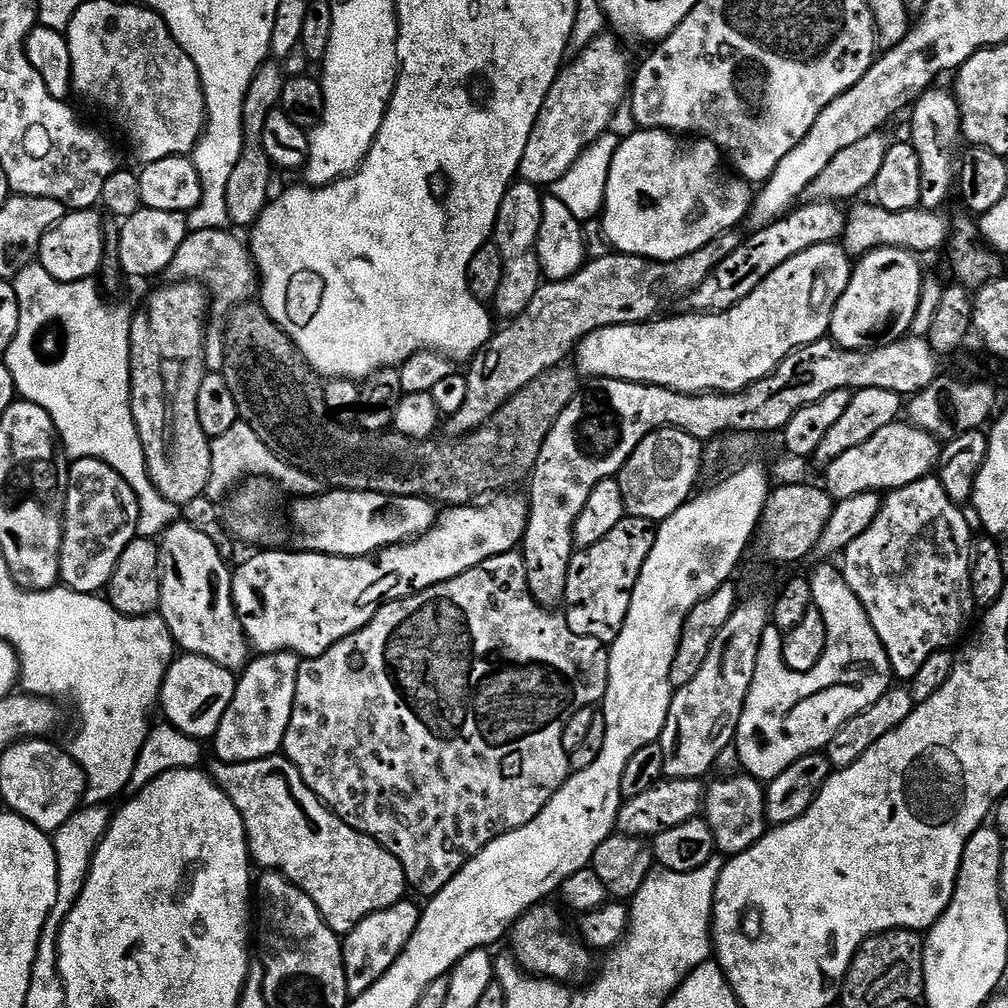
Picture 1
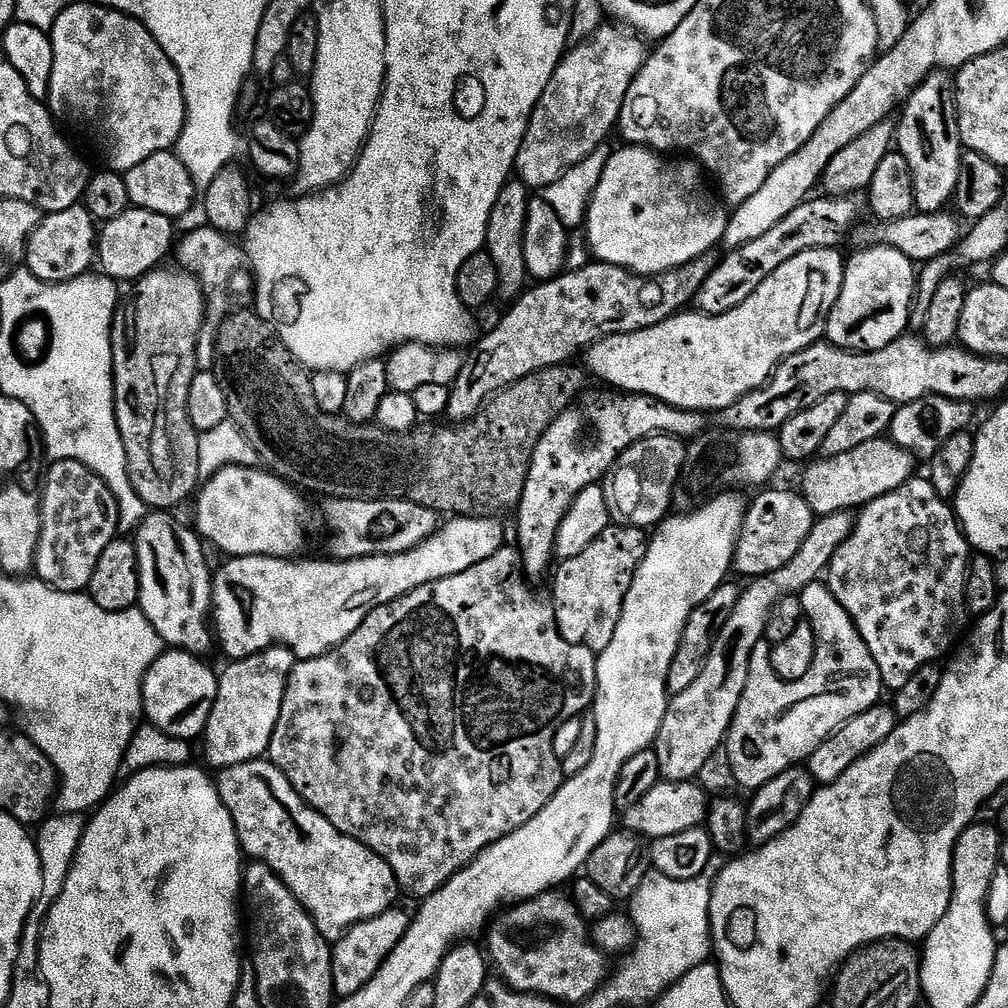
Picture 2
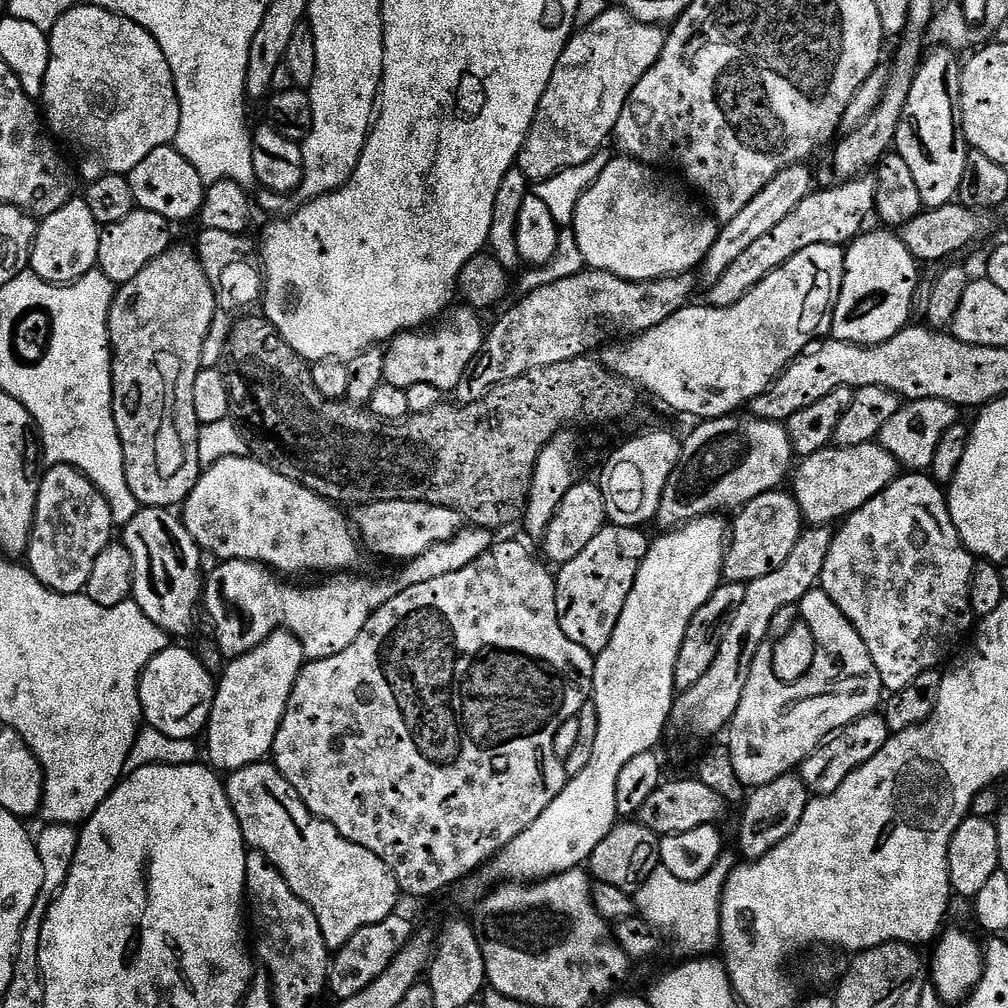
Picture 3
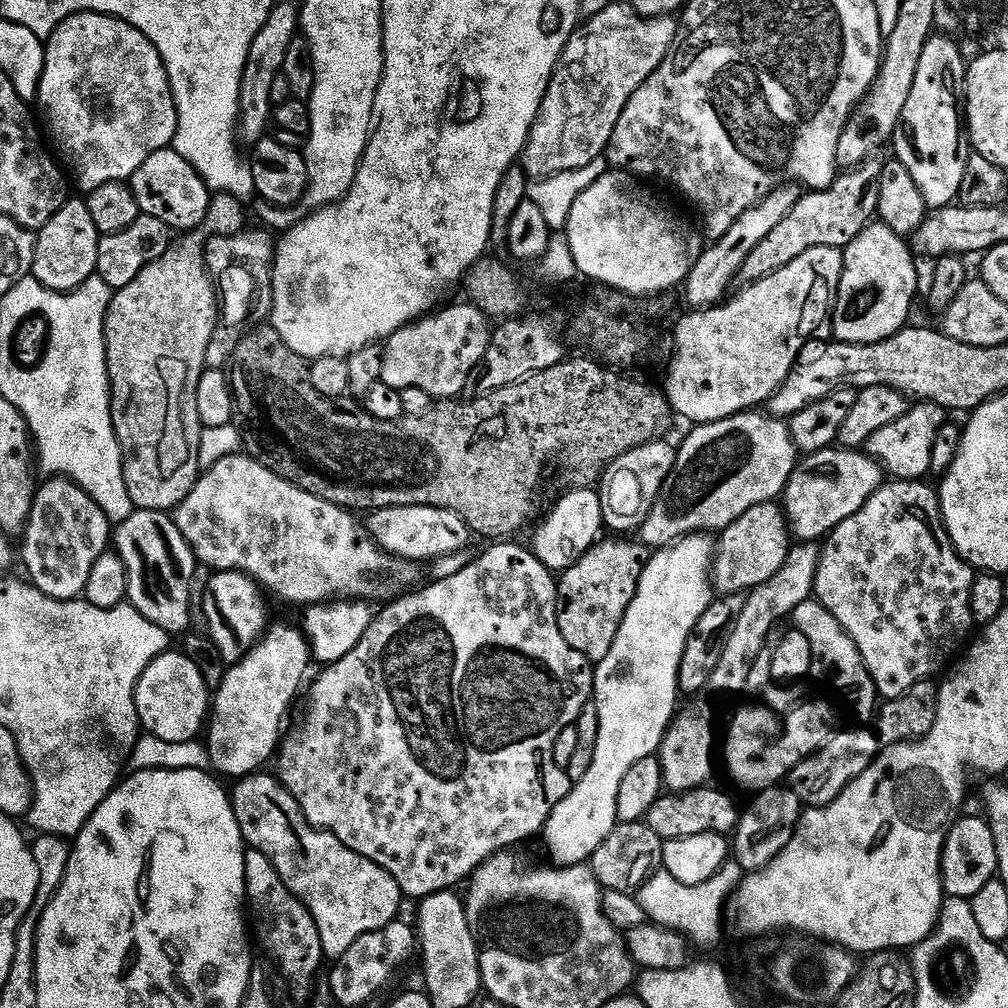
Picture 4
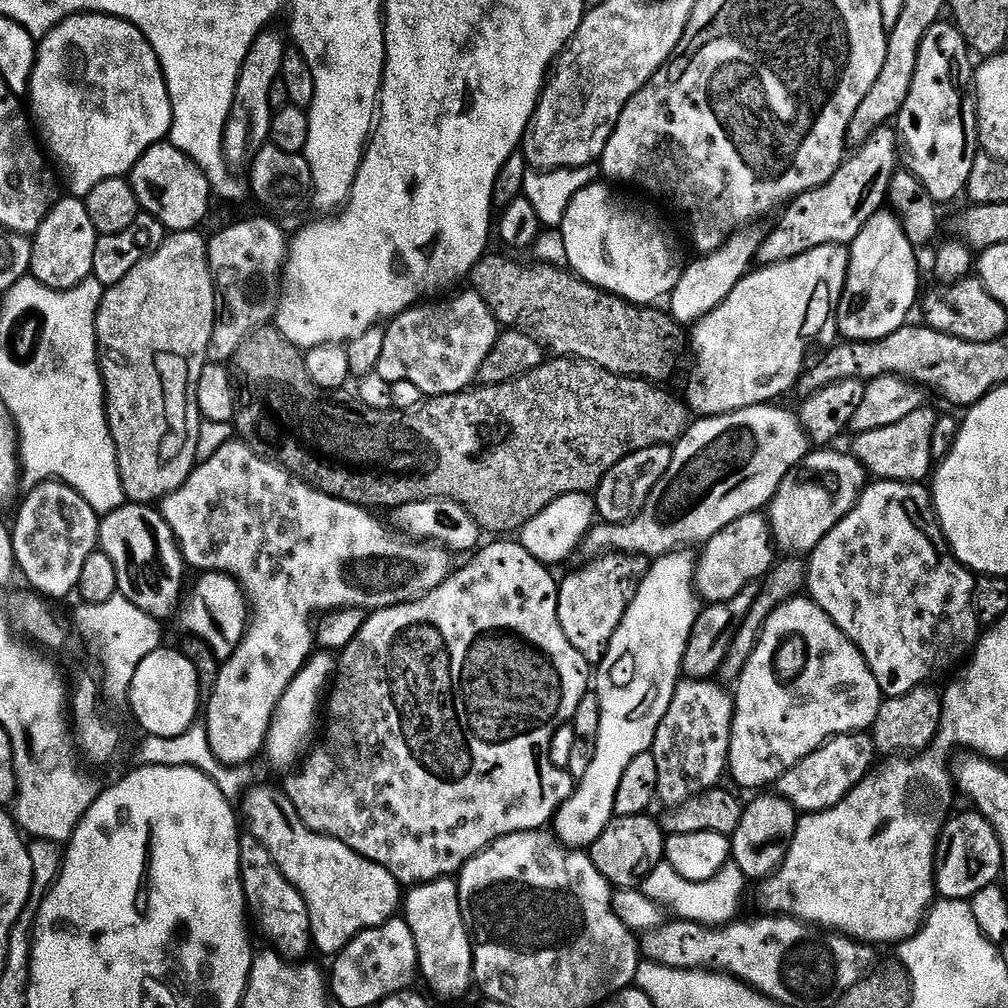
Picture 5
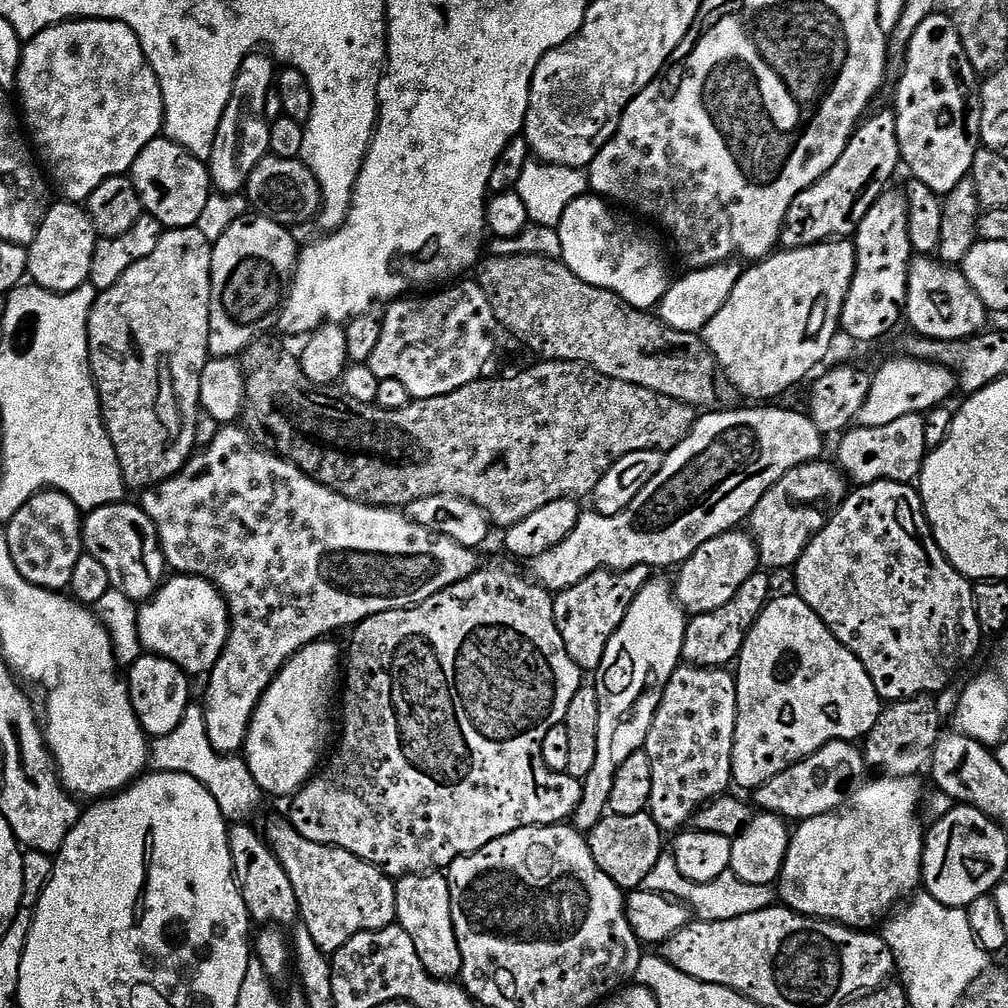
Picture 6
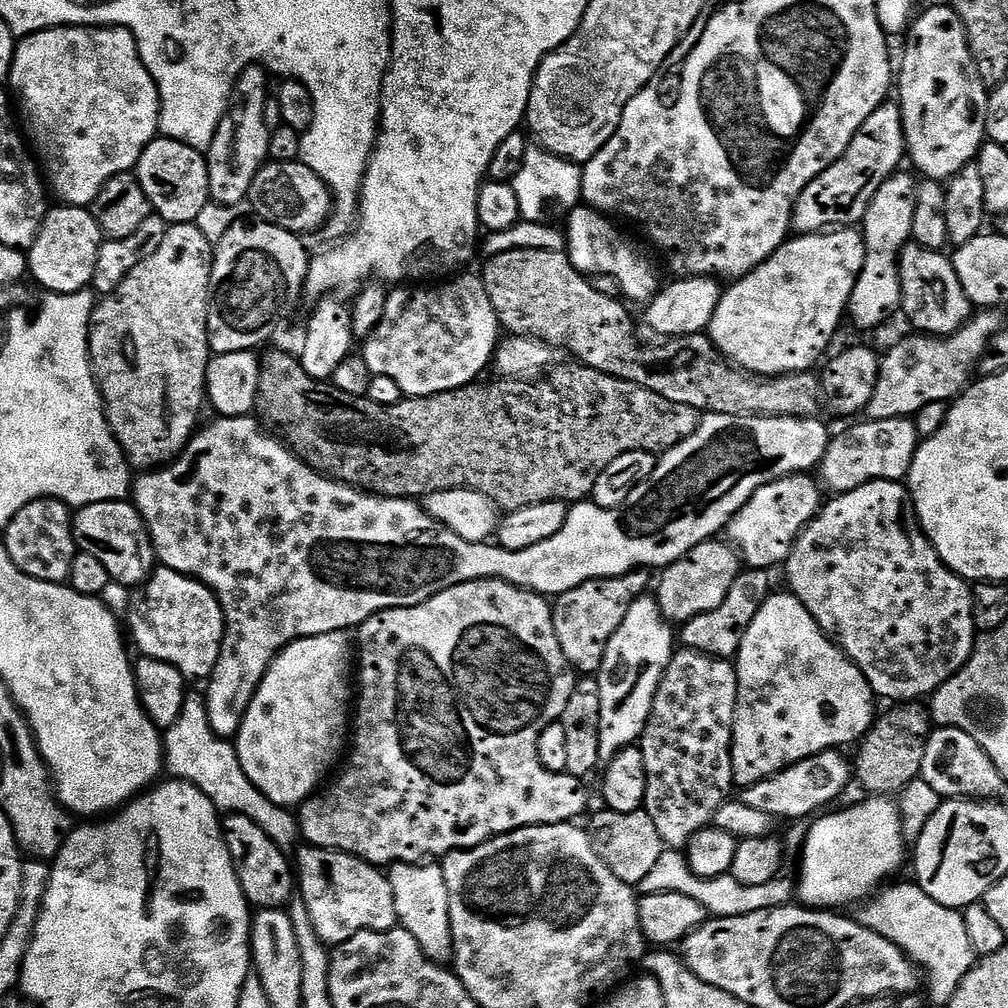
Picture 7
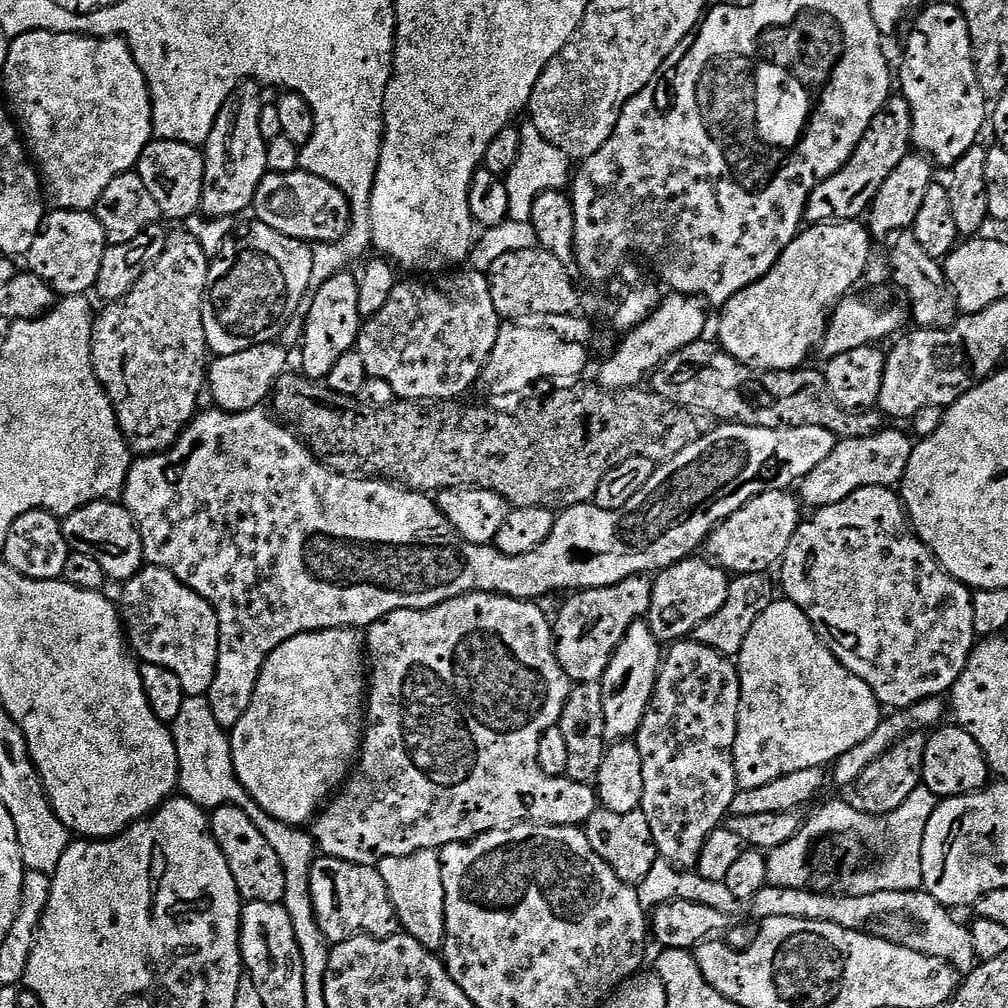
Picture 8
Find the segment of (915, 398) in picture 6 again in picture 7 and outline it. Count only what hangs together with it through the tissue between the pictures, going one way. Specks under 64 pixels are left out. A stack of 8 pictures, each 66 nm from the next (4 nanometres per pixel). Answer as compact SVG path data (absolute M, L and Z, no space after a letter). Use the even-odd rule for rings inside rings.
M980 310L950 336L912 334L909 340L883 353L878 386L874 386L874 398L870 398L866 409L867 419L912 418L917 415L915 412L931 404L955 401L973 383L988 345L998 333L1005 331L1004 314L1000 310Z

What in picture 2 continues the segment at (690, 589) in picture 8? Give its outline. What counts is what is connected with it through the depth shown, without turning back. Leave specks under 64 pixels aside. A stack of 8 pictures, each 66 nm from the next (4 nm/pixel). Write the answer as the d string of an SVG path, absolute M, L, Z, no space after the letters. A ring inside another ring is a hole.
M769 487L761 491L756 501L744 512L740 536L736 539L736 553L732 555L732 568L747 578L765 576L774 570L782 570L794 554L798 554L806 534L814 525L814 513L799 491L787 492L784 488Z

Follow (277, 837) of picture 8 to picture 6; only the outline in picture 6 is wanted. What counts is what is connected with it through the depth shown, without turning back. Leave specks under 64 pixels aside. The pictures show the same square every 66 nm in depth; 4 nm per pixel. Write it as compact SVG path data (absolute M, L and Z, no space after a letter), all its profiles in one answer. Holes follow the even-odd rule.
M196 702L189 703L186 714L182 714L182 722L178 722L175 730L151 741L150 764L155 771L186 774L202 782L202 786L214 794L222 814L232 822L247 821L248 815L259 806L262 799L258 782L254 782L254 774L250 774L243 755L225 754L212 745L206 730L203 707Z

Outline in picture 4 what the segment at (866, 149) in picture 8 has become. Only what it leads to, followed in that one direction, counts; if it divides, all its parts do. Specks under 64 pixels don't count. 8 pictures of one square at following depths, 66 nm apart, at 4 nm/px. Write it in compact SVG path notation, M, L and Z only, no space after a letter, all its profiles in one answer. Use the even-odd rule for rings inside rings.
M869 158L856 168L837 175L836 181L829 188L801 195L794 210L790 210L790 214L786 214L786 218L782 218L782 222L778 222L778 226L774 226L774 230L770 230L770 234L766 234L766 238L754 246L754 250L750 250L750 258L746 258L740 267L739 283L747 286L774 274L811 248L847 248L849 242L877 215L880 174L884 170L885 161L876 159Z

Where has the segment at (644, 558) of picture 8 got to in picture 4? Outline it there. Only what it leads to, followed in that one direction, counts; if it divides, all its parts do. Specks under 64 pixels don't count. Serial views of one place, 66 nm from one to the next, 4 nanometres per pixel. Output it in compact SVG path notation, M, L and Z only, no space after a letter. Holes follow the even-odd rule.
M760 410L740 412L691 430L684 445L679 445L674 466L638 529L639 539L649 549L659 550L686 536L716 534L729 528L746 510L775 501L798 463L791 427Z

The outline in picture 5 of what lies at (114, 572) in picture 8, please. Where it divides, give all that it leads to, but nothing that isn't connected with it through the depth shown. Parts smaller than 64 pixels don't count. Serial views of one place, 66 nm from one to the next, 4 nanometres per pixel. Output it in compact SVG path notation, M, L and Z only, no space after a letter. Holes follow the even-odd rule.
M125 502L121 508L107 513L101 519L98 548L99 551L107 554L110 562L114 562L114 570L118 574L119 595L134 602L134 606L138 606L138 610L146 610L146 614L157 618L165 618L164 616L170 615L171 612L173 615L177 611L182 600L182 593L186 588L186 583L184 584L186 565L180 547L176 545L174 534L164 520L163 511L147 504Z

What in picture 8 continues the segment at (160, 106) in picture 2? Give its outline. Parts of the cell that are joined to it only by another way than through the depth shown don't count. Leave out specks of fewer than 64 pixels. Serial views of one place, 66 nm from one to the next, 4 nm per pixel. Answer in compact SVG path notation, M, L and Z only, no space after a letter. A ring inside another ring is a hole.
M27 32L21 36L11 37L8 45L8 53L6 54L6 70L2 73L2 80L4 80L4 92L8 95L8 101L6 101L7 107L10 109L11 115L14 117L15 123L22 126L24 124L23 131L26 133L26 148L30 153L31 159L34 161L34 167L42 181L42 191L46 197L47 203L51 205L53 209L63 210L65 212L86 212L95 209L98 198L102 198L102 190L106 190L106 186L110 186L110 182L114 182L114 178L118 178L118 174L123 172L130 172L135 169L137 162L140 161L140 155L142 150L154 139L154 133L152 131L152 96L148 93L148 80L142 74L142 70L138 66L138 62L134 58L134 54L130 50L128 43L123 38L118 36L82 36L79 32Z

